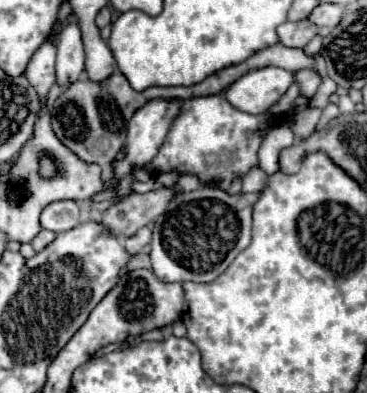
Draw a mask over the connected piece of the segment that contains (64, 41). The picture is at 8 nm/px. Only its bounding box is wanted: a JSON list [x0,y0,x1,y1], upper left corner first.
[57,25,83,89]

